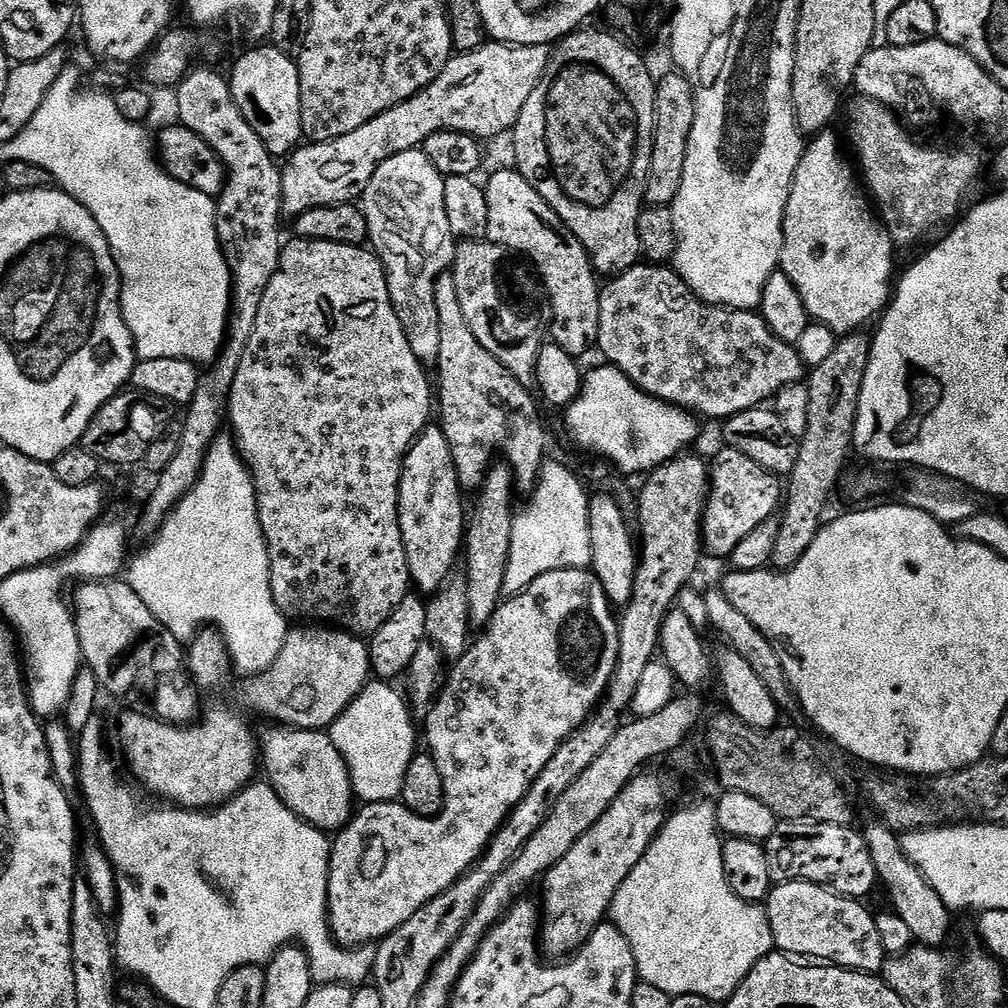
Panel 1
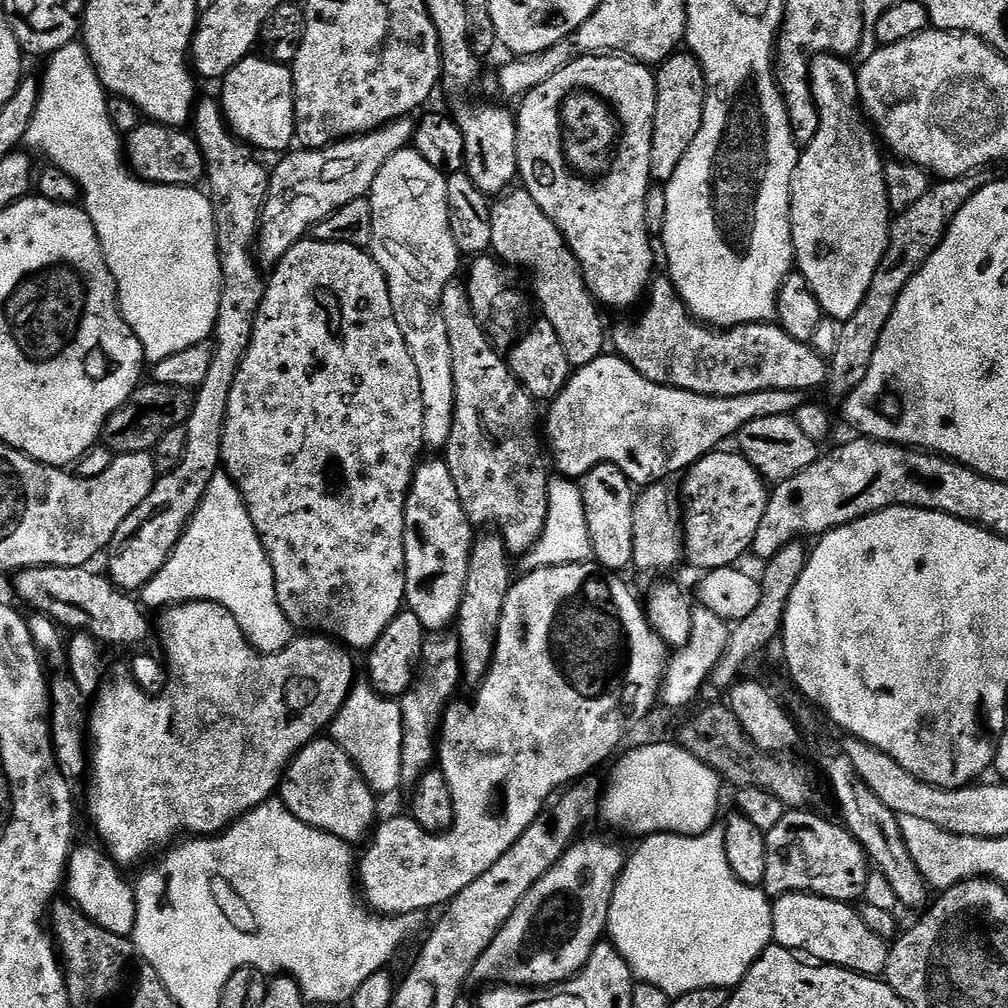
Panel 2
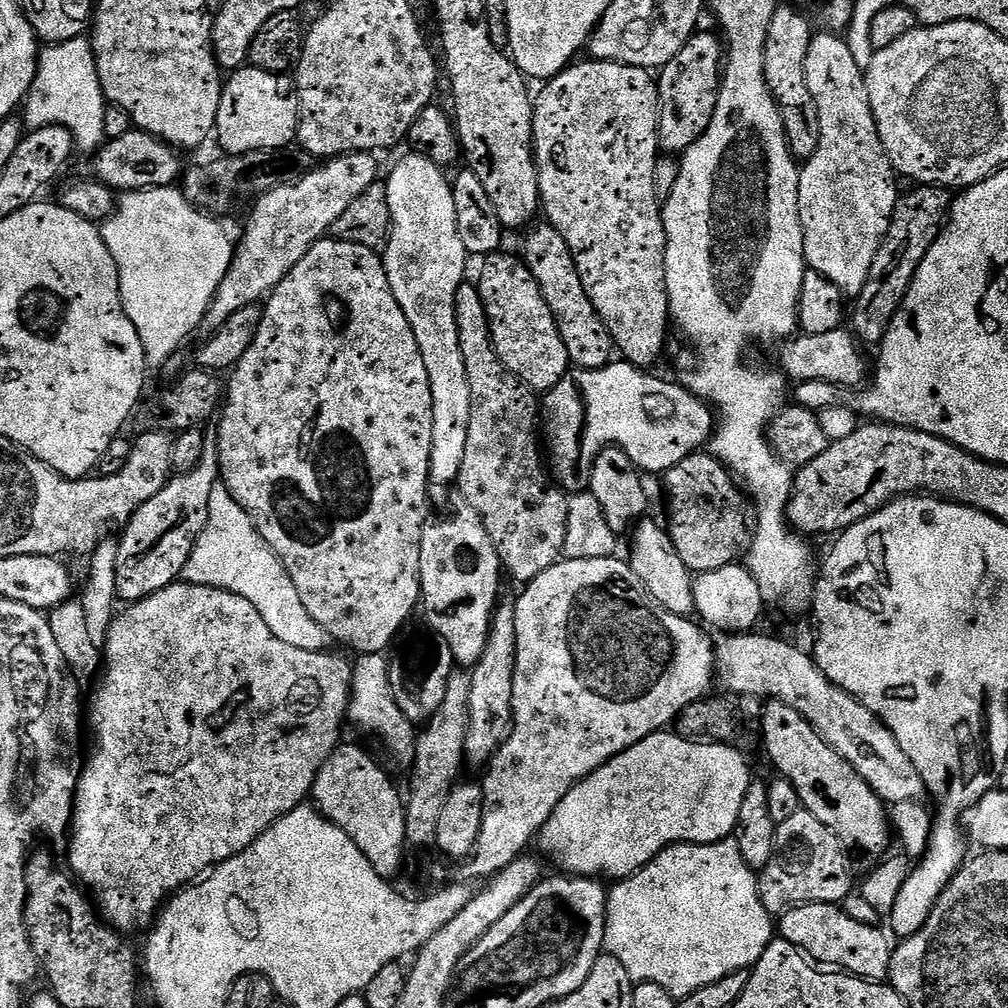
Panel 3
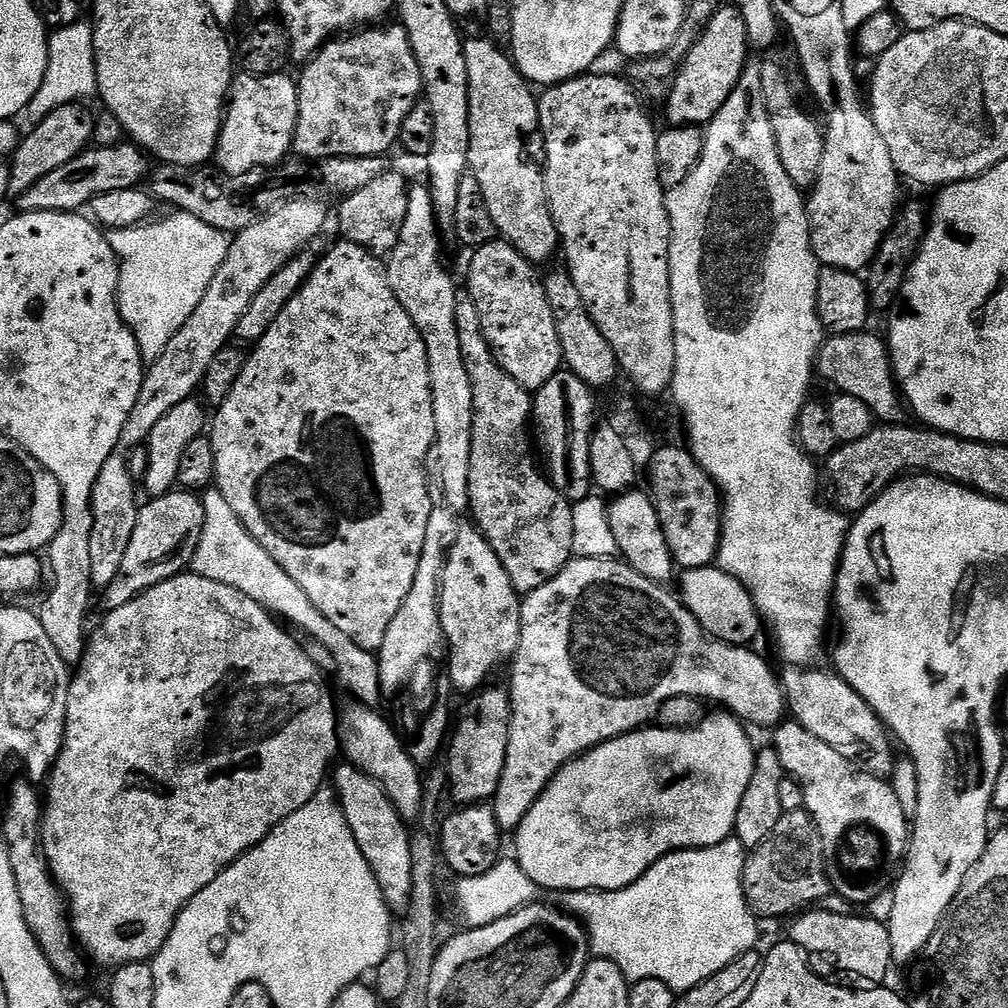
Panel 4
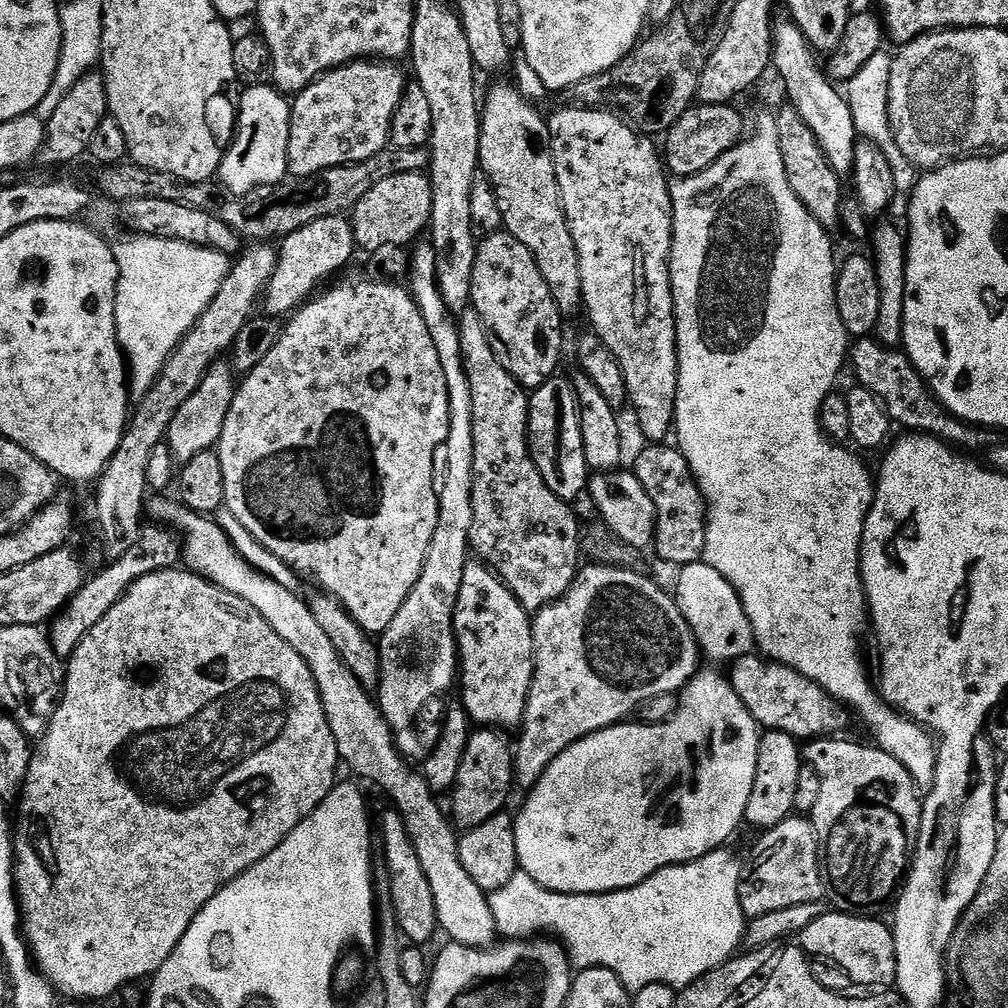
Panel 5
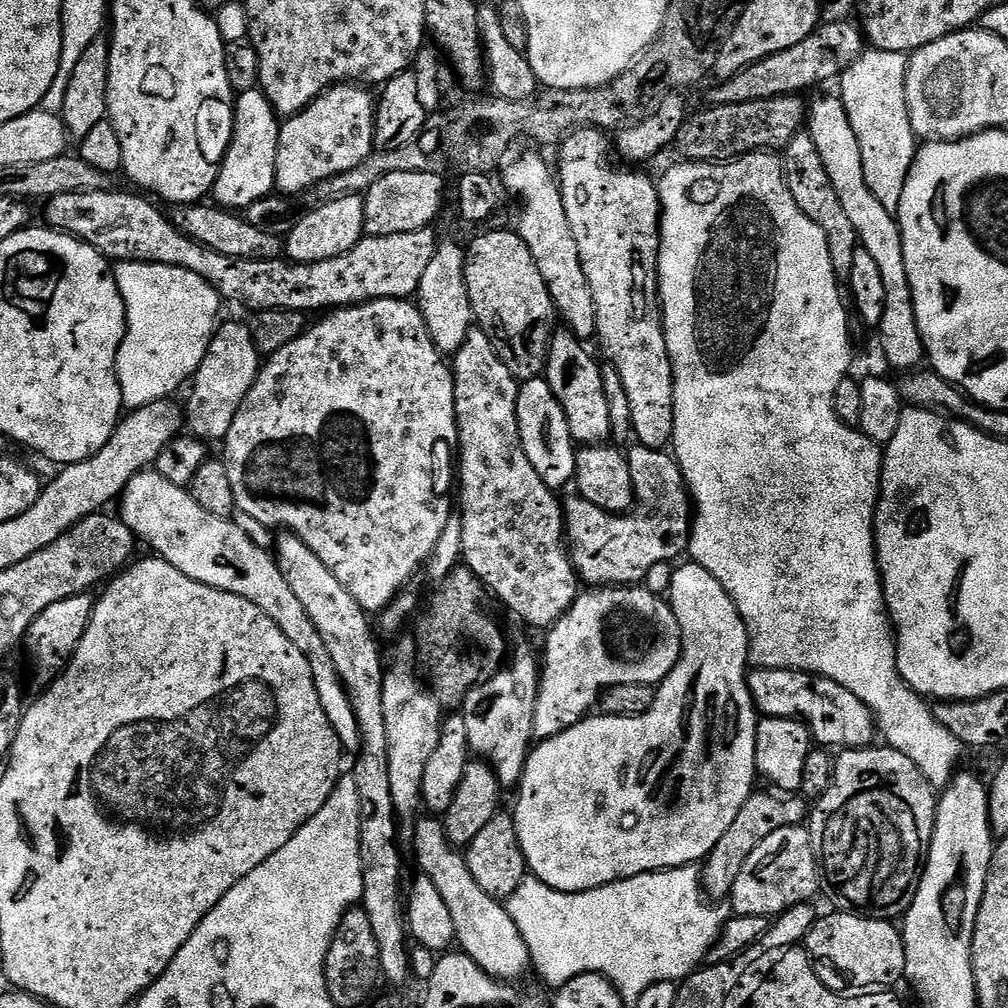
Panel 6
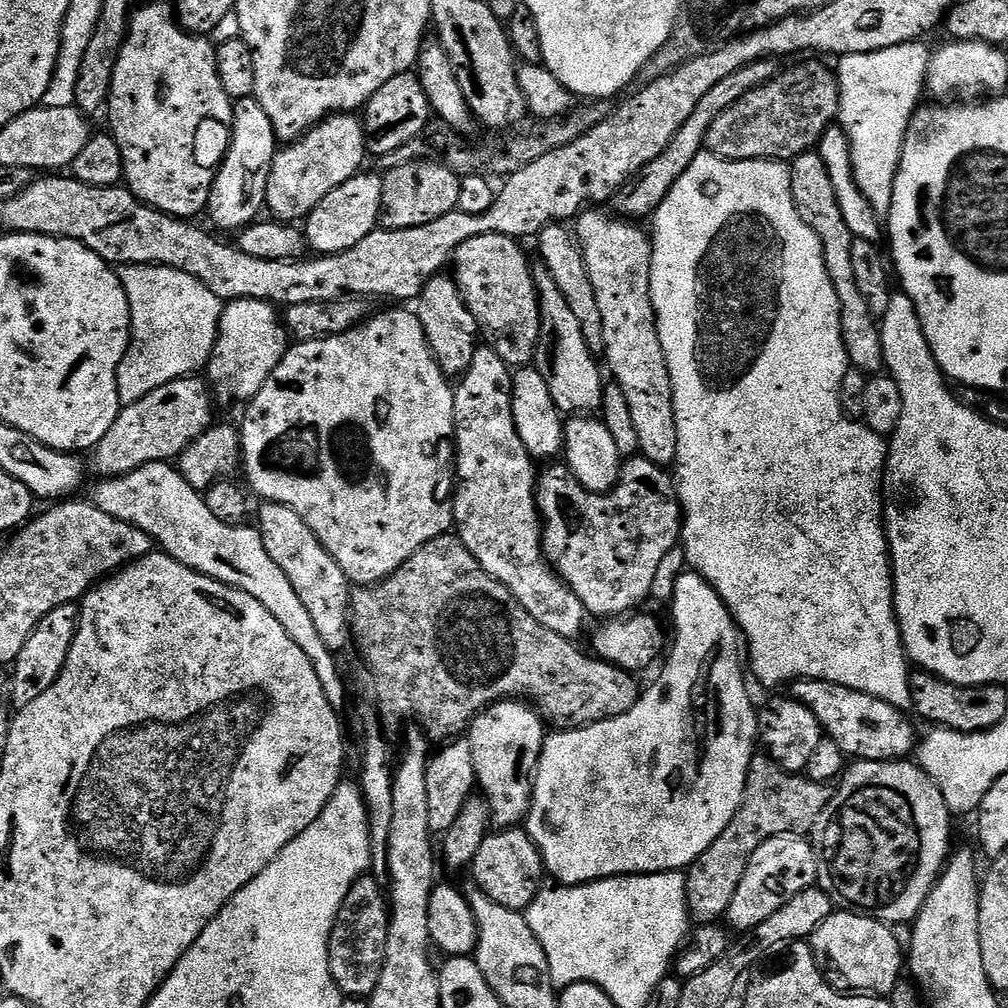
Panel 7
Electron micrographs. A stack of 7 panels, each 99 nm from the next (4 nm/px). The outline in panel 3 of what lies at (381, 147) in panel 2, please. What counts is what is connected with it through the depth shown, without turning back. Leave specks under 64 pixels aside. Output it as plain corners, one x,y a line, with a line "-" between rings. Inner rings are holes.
348,152
344,156
331,157
327,162
321,163
324,164
321,168
313,167
292,183
279,184
277,188
271,188
253,203
256,205
248,216
248,225
245,226
240,240
238,236
238,243
232,253
230,270
226,270
226,278
222,278
212,299
212,305
204,316
202,328
203,331
206,330
205,333
217,332
228,321
230,314
238,314
238,310
251,304
260,304
278,287
282,278
286,278
286,274
290,274
290,270
294,270
298,262
302,262
306,250
310,250
310,246
314,246
331,233
334,222
342,218
346,206
350,206
350,202
354,202
358,194
362,194
369,186
377,183
376,158
375,155
366,152

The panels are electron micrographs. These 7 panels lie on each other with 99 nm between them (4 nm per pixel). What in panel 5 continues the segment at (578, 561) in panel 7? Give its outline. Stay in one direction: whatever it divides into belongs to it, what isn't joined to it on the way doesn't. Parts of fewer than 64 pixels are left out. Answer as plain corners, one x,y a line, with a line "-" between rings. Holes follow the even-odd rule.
652,442
636,456
634,471
638,482
650,494
650,498
656,507
656,527
654,539
654,552
657,552
668,564
683,566
685,564
697,563
704,555
704,539
706,538
706,505
700,487
696,484
694,474
686,462
686,458
680,453
679,447
671,446
664,442

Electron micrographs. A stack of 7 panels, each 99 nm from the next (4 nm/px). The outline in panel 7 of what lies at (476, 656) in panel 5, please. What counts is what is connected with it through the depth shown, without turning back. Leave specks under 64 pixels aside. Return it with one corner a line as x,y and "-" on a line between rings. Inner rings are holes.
520,698
499,700
472,719
466,739
472,747
476,783
490,806
493,829
507,830
527,821
532,805
532,782
546,739
544,727
540,713

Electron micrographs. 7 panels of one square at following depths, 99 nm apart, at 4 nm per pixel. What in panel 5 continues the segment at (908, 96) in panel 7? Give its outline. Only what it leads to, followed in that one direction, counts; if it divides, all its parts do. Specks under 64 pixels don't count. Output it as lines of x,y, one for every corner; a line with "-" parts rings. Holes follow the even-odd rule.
881,50
854,74
854,78
847,81
846,99
850,106
850,114
854,114
854,126
857,137
863,138
867,143
874,144
884,152
890,166
892,167
893,182
896,188
892,191
892,200
888,203
888,212
891,215
907,217
908,207
912,201
912,189
916,186
918,179
917,169
912,167
910,161
898,150
896,140
892,137
892,127
888,118
888,90
890,88
890,66
892,56
887,51

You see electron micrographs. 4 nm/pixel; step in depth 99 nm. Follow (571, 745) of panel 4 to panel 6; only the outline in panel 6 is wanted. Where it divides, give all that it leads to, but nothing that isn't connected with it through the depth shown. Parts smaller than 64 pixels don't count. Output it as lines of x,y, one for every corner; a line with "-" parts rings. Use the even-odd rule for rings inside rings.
592,586
581,591
570,610
547,629
542,652
540,693
536,699
534,733
537,741
562,734
564,729
585,719
597,707
602,690
623,684
658,686
674,670
682,654
682,630
674,618
671,603
663,595
655,596
645,586
-
756,668
748,673
748,689
752,695
752,701
756,704
757,713
761,717
790,718
793,716
795,720
802,721
811,730
812,739
817,745
827,746
832,750
851,750
866,748
873,743
874,721
871,710
861,700
854,698
854,694
846,690
846,686
838,686
838,682
830,678
816,676
813,672
797,672
794,668

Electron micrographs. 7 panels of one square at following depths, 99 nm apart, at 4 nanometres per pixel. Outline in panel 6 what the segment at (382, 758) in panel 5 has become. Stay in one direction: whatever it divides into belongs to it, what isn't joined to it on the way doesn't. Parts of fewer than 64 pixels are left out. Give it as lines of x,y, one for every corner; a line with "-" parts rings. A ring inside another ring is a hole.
155,470
138,472
124,488
118,507
118,519
136,535
137,541
144,543
145,540
159,559
170,562
174,570
206,586
214,586
254,602
258,610
265,612
276,623
278,630
282,630
282,634
286,634
286,638
290,638
290,642
306,654
306,662
310,662
310,674
318,690
318,702
322,702
322,710
326,710
326,718
330,718
330,726
334,734
338,734
341,745
345,749
359,749
358,722
344,683
338,678
338,670
334,670
334,661
326,650
326,642
322,642
322,634
318,634
314,622
310,622
310,614
306,614
294,590
290,590
290,582
282,578
275,555
269,549
259,548
236,525
235,519
202,510
188,488
174,486
170,478
162,478
162,474
-
436,818
428,819
432,820
417,819
414,829
419,871
428,876
434,886
438,886
438,894
442,894
442,898
446,898
446,906
450,906
459,951
496,979
505,982
519,981
519,976
530,968
532,956
514,918
510,918
507,907
501,901
486,894
482,886
474,882
474,874
470,874
467,859
461,853
460,856
456,853
459,851
445,834
443,823

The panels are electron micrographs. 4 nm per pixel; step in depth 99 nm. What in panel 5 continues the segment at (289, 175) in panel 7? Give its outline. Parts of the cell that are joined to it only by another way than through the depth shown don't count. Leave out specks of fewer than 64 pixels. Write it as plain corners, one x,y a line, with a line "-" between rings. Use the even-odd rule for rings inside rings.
356,60
318,76
291,101
288,170
293,177
313,176
330,166
366,162
390,144
394,110
404,96
401,65
387,60

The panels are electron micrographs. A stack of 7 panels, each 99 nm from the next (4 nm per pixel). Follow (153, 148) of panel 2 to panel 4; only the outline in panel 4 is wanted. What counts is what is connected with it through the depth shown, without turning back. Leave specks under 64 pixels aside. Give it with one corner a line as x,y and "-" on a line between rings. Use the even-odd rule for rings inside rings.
125,142
113,148
89,146
82,154
70,158
66,166
58,166
46,178
38,178
30,190
15,197
14,204
20,212
75,212
87,209
98,194
110,194
110,190
126,190
143,185
149,179
150,157
134,143

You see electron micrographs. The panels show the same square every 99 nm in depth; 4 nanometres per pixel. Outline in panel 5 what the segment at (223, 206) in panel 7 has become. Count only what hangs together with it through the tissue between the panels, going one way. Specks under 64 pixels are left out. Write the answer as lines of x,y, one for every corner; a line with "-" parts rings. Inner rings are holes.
271,83
267,84
253,84
243,89
244,93
239,93
238,107
236,109
236,131
232,133
232,143
224,149
224,157
220,163
220,170
218,173
218,180
224,183
224,188
228,194
232,196
241,196
255,188
262,186
270,186
271,184
279,184
289,175
288,170
288,143
290,142
290,122
292,121
292,106
289,97
285,93
279,92

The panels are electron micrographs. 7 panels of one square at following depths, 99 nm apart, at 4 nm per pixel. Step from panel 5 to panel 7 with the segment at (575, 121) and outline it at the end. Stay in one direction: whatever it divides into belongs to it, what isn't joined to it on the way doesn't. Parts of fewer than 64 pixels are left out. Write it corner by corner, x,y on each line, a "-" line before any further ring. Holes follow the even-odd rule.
584,210
574,221
574,235
584,254
590,282
594,282
598,310
602,310
603,359
608,360
608,368
612,371
611,379
622,390
622,394
626,394
626,402
630,402
630,415
634,417
634,430
638,434
639,455
655,464
672,466
675,465
678,454
678,426
674,418
670,370
666,366
666,354
662,354
662,342
656,329
654,302
650,298
652,242
645,229
643,232
635,223
605,212

